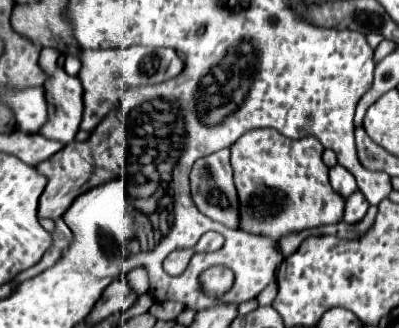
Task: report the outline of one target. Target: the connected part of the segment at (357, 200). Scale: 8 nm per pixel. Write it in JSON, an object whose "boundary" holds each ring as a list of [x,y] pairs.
{"boundary":[[[357,189],[355,193],[351,193],[351,197],[345,199],[345,221],[347,223],[357,223],[365,217],[369,209],[369,201],[363,197],[363,193]]]}

